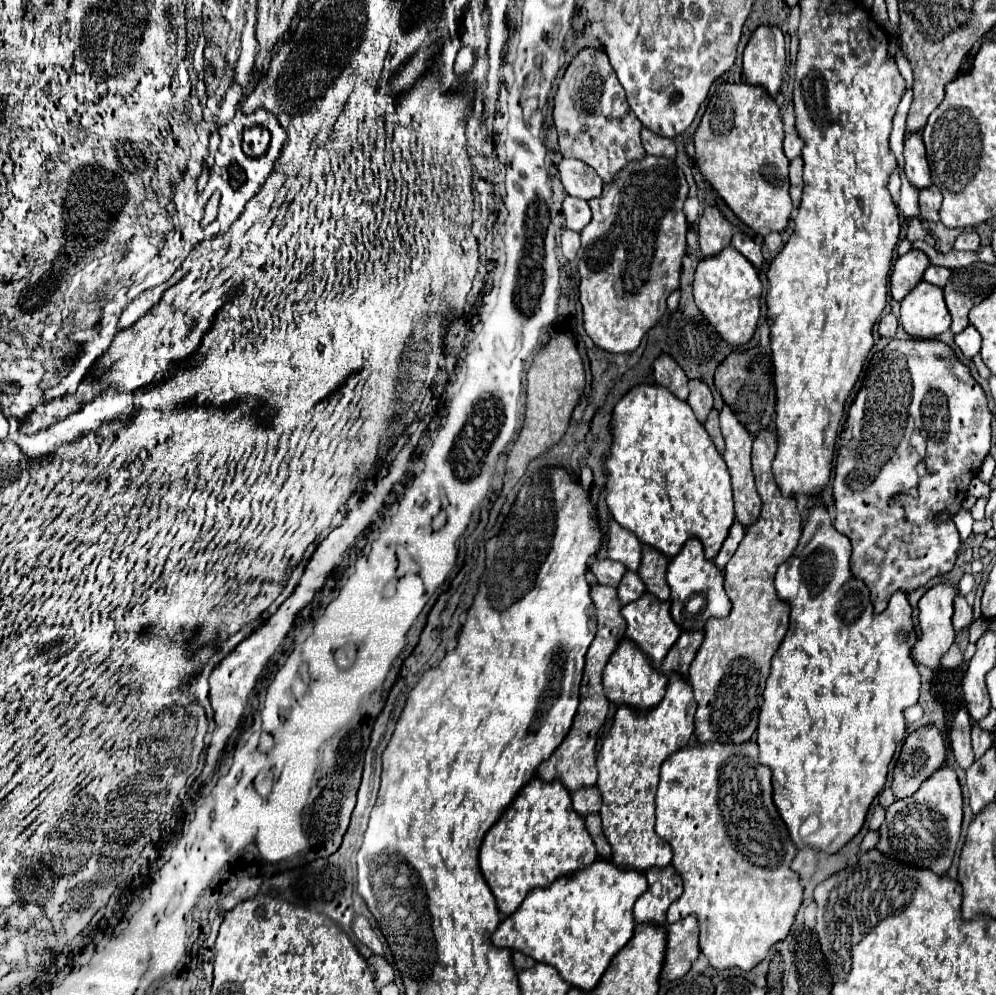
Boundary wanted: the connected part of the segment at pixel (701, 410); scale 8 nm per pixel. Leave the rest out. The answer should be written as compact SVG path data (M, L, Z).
M690 380L690 396L688 396L688 404L692 408L692 412L696 414L696 418L700 422L706 420L706 416L712 410L712 392L708 388L706 382L702 380Z

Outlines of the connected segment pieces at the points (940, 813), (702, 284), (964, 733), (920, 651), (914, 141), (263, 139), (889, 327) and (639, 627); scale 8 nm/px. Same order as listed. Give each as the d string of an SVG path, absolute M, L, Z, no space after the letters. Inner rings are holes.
M942 766L914 796L896 800L888 812L886 820L880 826L880 840L876 848L894 856L896 860L930 868L936 874L946 874L952 864L952 856L960 838L962 828L962 790L958 784L958 776L952 768Z
M726 246L720 254L702 258L694 276L694 300L716 332L730 344L746 344L760 318L760 294L762 282L756 268L732 246Z
M962 708L952 724L950 730L950 746L956 758L956 764L960 768L970 768L970 764L974 762L974 754L972 754L972 746L970 746L970 728L972 728L972 720L970 714Z
M942 582L932 586L918 602L920 608L920 616L918 616L918 626L922 632L922 638L914 644L912 648L912 656L914 660L918 660L920 664L928 666L930 670L936 670L940 666L940 656L946 654L946 650L952 646L954 642L954 630L952 630L952 614L954 614L954 596L958 594L956 584L950 582Z
M908 132L904 140L904 158L906 158L906 176L908 180L918 188L926 188L932 184L930 180L930 168L926 160L926 148L920 132Z
M248 128L244 132L244 140L242 140L242 148L246 152L246 156L250 158L258 158L262 152L266 152L270 144L270 134L266 132L266 128Z
M888 314L888 316L884 316L884 318L880 320L880 324L878 324L878 326L880 326L880 328L878 328L880 336L888 336L888 338L892 338L892 336L896 334L898 320L896 320L896 316L894 316L894 314Z
M646 592L632 604L626 604L622 616L626 620L626 636L638 644L654 666L660 666L680 636L680 628L670 616L670 600L658 600Z

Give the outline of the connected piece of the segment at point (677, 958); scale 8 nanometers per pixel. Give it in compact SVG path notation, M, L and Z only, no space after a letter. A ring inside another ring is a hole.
M686 916L676 924L668 924L668 946L662 968L662 978L682 978L694 960L700 956L698 948L698 918Z

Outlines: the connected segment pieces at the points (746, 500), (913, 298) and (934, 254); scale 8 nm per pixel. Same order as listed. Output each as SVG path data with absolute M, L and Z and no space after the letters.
M724 404L722 412L720 412L720 428L722 428L722 436L724 436L724 440L726 440L724 462L728 464L728 470L730 470L730 476L732 476L732 490L734 490L734 508L736 508L736 518L738 518L744 526L750 526L752 522L758 520L760 504L762 504L762 500L758 498L756 480L754 480L752 466L750 466L752 436L744 430L744 426L742 426L740 420L734 416L734 412L730 410L728 404Z
M920 280L902 300L900 322L914 338L936 338L950 328L950 312L940 288Z
M922 240L912 244L914 248L922 250L928 254L930 262L936 266L944 266L944 268L962 268L962 266L970 266L974 262L978 262L978 252L958 252L958 250L950 250L946 254L934 250L932 246L926 246Z

